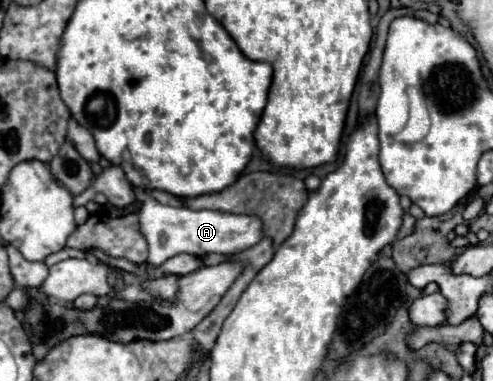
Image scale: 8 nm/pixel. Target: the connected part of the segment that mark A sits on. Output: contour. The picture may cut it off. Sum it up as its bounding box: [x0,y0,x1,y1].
[134,187,262,267]

